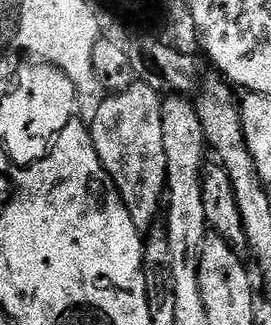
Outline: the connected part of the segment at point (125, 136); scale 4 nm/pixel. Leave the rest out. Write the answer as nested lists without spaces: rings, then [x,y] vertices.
[[[133,84],[120,93],[109,93],[90,118],[90,129],[94,148],[109,178],[116,183],[116,190],[141,232],[148,232],[157,225],[156,217],[162,214],[162,199],[166,194],[168,173],[166,172],[166,152],[162,148],[162,120],[160,119],[161,95],[156,95],[148,84]]]

